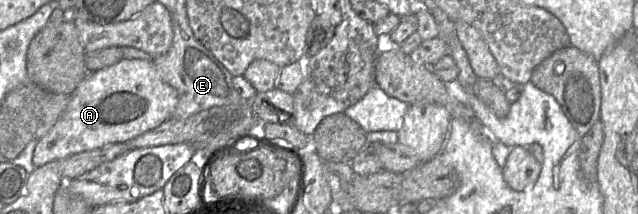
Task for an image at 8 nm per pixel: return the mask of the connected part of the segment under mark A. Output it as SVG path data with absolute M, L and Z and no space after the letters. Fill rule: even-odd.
M126 59L89 72L70 94L68 105L51 128L40 138L33 153L36 168L54 160L124 142L152 130L173 116L178 104L177 91L163 80L151 60Z

